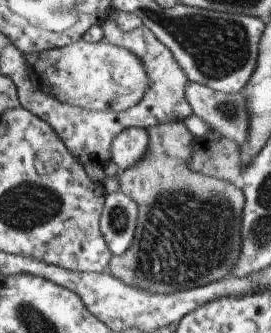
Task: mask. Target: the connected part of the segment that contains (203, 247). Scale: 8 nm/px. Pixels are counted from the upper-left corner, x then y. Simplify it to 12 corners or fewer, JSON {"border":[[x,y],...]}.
{"border":[[183,121],[120,172],[137,230],[107,273],[157,294],[241,254],[245,194],[189,166]]}

